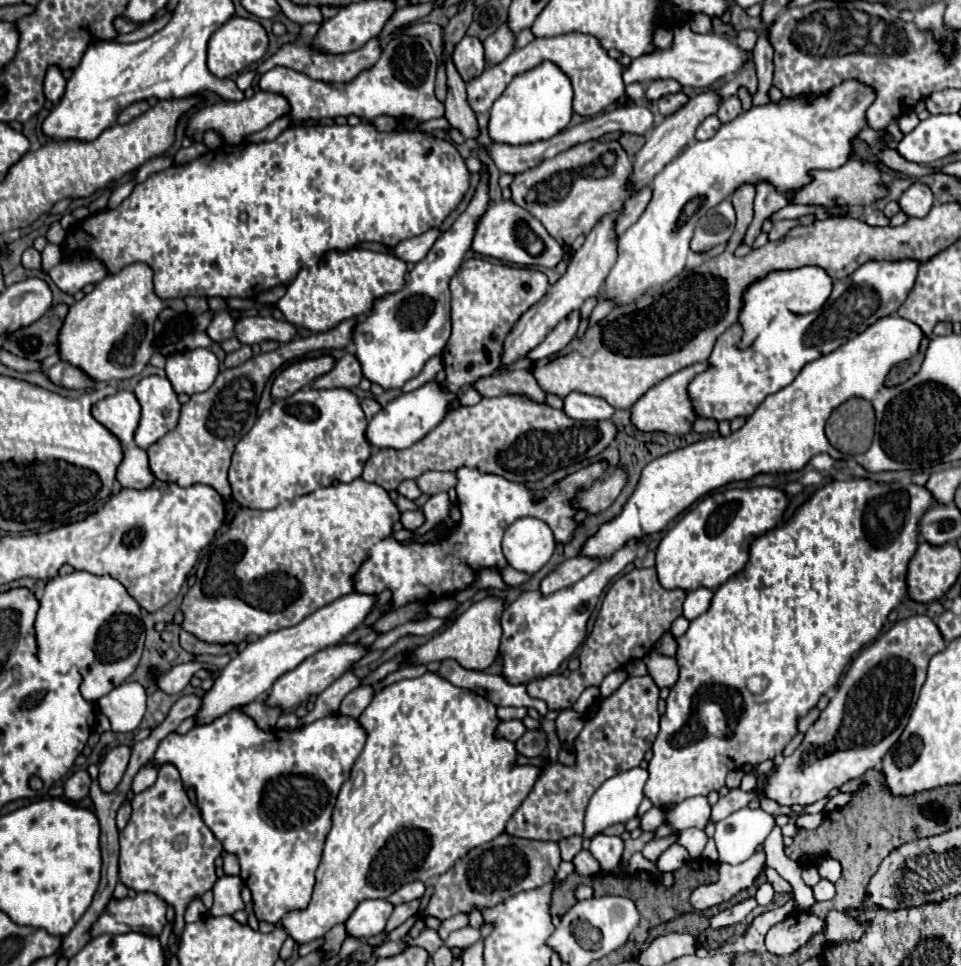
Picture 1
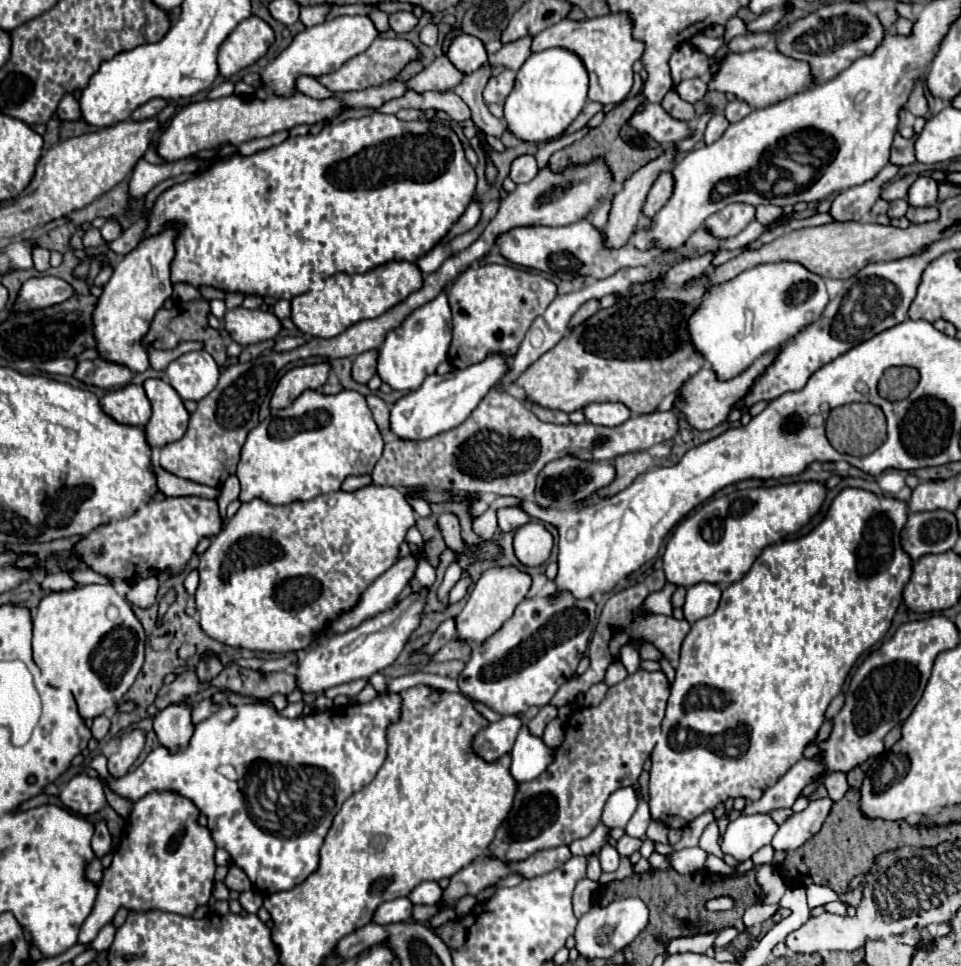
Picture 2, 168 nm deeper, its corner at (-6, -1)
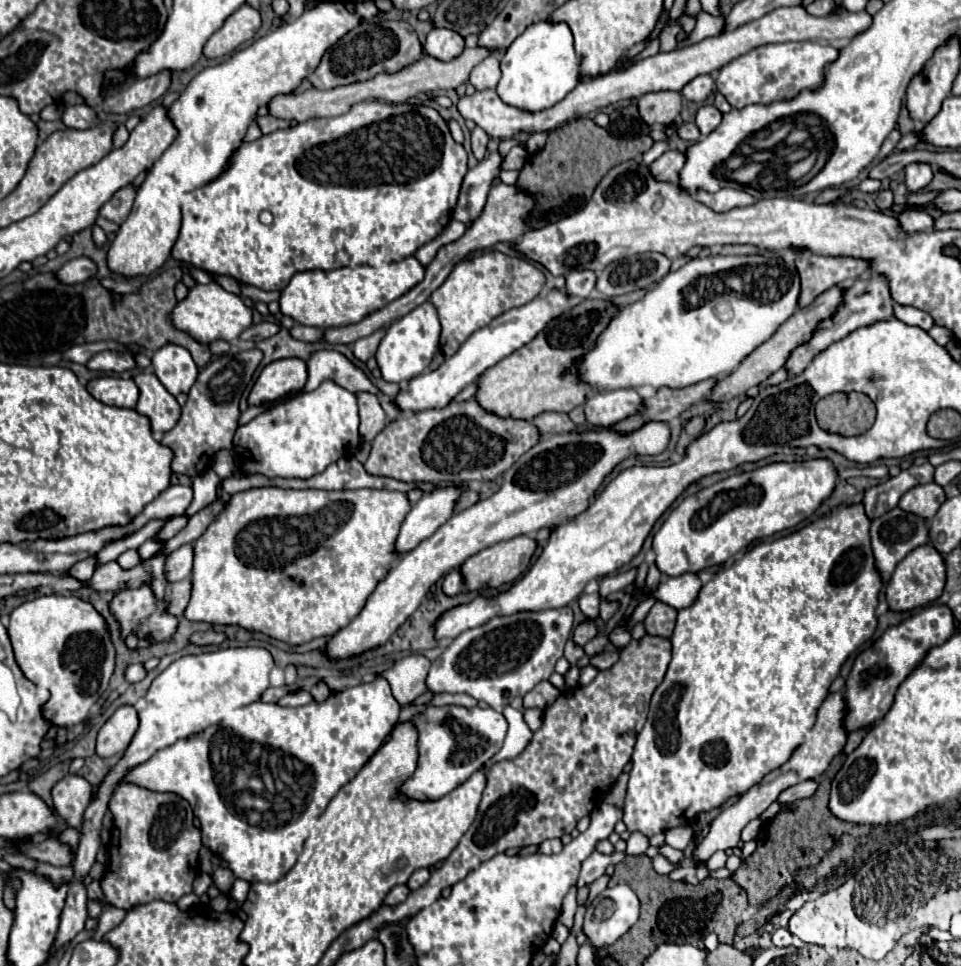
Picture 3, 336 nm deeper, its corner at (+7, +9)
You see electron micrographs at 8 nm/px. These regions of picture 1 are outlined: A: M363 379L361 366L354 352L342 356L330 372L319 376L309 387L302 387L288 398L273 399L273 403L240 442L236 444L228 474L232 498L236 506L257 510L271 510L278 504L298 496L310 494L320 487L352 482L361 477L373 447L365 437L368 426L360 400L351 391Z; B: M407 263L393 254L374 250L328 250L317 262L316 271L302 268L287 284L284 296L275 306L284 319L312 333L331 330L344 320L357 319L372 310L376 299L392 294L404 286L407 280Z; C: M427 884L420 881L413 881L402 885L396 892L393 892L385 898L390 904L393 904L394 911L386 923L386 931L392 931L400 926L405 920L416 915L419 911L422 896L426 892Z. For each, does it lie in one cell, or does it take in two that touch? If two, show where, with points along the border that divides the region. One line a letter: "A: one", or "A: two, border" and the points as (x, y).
A: two, border (308, 387), (313, 389), (345, 387), (350, 390)
B: one
C: two, border (421, 897), (404, 901), (394, 907)

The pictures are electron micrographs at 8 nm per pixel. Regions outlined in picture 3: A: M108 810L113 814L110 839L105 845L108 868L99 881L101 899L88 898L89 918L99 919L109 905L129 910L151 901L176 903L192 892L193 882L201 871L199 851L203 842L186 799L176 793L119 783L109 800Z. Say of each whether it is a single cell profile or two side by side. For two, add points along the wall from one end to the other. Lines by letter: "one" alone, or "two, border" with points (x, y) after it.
A: one

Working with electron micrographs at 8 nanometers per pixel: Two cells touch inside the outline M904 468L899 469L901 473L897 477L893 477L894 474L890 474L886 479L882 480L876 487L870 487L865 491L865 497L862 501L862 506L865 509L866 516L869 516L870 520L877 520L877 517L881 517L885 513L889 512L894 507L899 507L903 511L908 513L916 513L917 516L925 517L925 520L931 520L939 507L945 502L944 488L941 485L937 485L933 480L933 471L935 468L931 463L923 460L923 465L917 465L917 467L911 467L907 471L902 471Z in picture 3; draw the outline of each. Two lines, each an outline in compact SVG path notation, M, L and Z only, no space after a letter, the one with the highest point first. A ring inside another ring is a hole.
M923 460L923 465L911 467L907 471L902 471L903 469L899 469L901 473L897 477L890 474L879 485L870 487L865 491L862 506L870 520L877 520L877 517L881 517L890 509L897 507L902 495L909 489L916 485L934 481L933 471L935 471L935 468L926 460Z
M935 481L916 485L902 495L898 507L908 513L916 513L917 516L931 520L939 507L945 502L945 491Z

